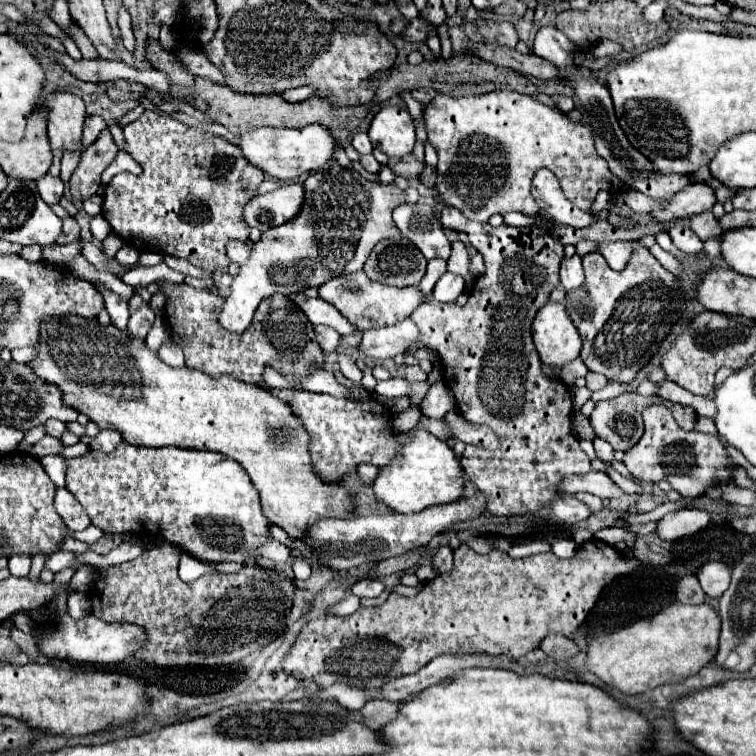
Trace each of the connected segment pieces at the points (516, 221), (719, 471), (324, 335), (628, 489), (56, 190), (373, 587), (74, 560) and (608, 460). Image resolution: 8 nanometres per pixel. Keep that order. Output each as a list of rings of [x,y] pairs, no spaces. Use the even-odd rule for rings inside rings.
[[[510,212],[510,214],[504,214],[504,224],[506,226],[530,226],[530,224],[536,224],[536,218],[528,220],[528,216],[522,216],[520,212]]]
[[[662,404],[648,406],[642,413],[642,419],[646,426],[644,436],[624,456],[624,464],[634,478],[648,482],[668,480],[672,490],[680,492],[682,498],[698,498],[710,486],[732,480],[734,460],[720,438],[696,430],[682,430],[672,418],[672,412]]]
[[[314,326],[314,332],[316,332],[316,340],[322,346],[322,350],[326,350],[326,352],[336,350],[338,340],[340,340],[338,332],[334,332],[330,326]]]
[[[608,468],[608,470],[606,470],[606,474],[608,474],[608,476],[610,476],[610,478],[612,478],[612,480],[614,480],[614,482],[616,482],[624,492],[626,492],[626,494],[636,494],[638,484],[634,484],[632,480],[624,478],[624,476],[622,476],[622,474],[618,474],[614,468]]]
[[[50,174],[42,176],[36,180],[36,186],[38,186],[38,192],[46,204],[56,204],[62,198],[64,182],[56,176],[50,176]]]
[[[362,580],[362,582],[358,582],[356,586],[352,586],[352,592],[354,592],[356,596],[360,596],[360,598],[364,598],[364,596],[376,598],[376,596],[380,596],[384,590],[386,590],[386,586],[384,586],[380,580]]]
[[[56,550],[56,552],[52,552],[46,558],[46,562],[44,562],[44,568],[50,570],[50,572],[54,572],[54,574],[58,574],[58,572],[62,572],[66,568],[80,570],[84,566],[88,566],[88,564],[82,562],[82,560],[78,560],[78,556],[74,552],[68,552],[68,550]]]
[[[594,438],[594,450],[596,450],[596,456],[606,464],[606,466],[612,466],[612,460],[614,460],[614,450],[612,446],[602,440],[602,438]]]

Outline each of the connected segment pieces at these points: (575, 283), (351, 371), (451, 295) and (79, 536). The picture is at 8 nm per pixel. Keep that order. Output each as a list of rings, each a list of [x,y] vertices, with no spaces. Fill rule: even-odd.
[[[578,254],[572,258],[564,258],[560,264],[560,282],[566,292],[578,290],[584,284],[584,270],[582,270],[582,260]]]
[[[338,352],[338,366],[340,366],[340,372],[348,378],[348,380],[352,380],[352,382],[360,382],[360,368],[356,366],[356,362],[350,358],[350,356],[346,356],[344,352]]]
[[[446,272],[434,286],[432,298],[438,302],[454,302],[464,292],[464,278]]]
[[[88,526],[86,530],[82,530],[82,532],[76,532],[76,534],[74,534],[74,538],[76,538],[76,540],[86,542],[86,544],[96,542],[100,536],[102,536],[102,530],[100,530],[100,528],[96,528],[96,526]]]

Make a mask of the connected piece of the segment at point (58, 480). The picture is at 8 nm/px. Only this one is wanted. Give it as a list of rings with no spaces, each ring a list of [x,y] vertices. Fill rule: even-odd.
[[[46,456],[40,460],[46,474],[50,476],[50,480],[56,484],[56,486],[64,486],[64,476],[66,476],[66,464],[64,464],[64,458],[62,456]]]

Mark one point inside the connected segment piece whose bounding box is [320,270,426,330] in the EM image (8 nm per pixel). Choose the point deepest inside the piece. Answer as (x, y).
(368, 304)

